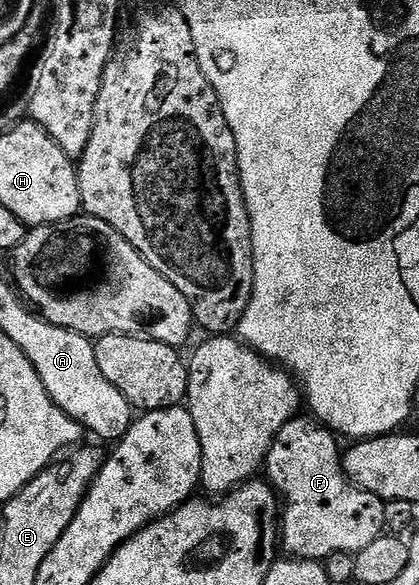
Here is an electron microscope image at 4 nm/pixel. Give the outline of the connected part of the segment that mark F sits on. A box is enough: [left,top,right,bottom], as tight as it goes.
[263,418,385,561]

